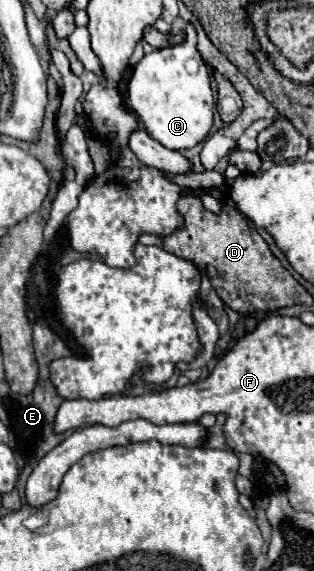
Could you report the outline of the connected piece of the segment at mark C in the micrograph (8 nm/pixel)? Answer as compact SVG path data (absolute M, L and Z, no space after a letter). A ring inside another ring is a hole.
M193 28L185 44L145 54L127 84L127 104L139 116L145 130L169 150L187 150L207 138L213 126L215 98L211 76L195 46Z

